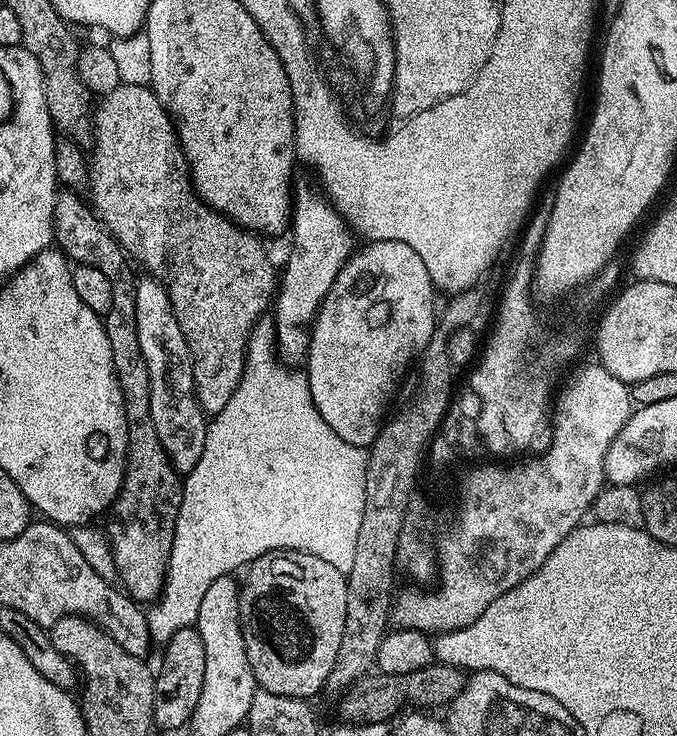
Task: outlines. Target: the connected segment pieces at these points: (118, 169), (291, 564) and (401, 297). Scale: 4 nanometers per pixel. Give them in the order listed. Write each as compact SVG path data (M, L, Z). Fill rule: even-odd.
M120 83L110 94L99 97L94 108L92 139L90 203L129 257L167 288L169 302L192 356L196 400L205 414L217 416L238 386L244 372L248 336L252 327L260 323L267 306L269 309L278 286L278 272L272 269L272 260L264 249L265 241L257 233L229 220L223 212L215 212L200 199L192 187L176 125L149 85Z
M281 550L262 554L247 565L243 576L240 584L240 629L246 642L246 658L250 658L250 670L254 670L257 685L270 694L299 700L312 698L316 691L325 687L341 645L346 623L347 575L334 570L330 562L314 558L314 554Z
M374 240L365 243L363 246L365 248L357 247L353 251L351 258L344 263L338 278L334 282L334 286L330 290L330 294L326 296L320 311L316 314L316 319L310 329L308 338L308 355L306 357L308 368L306 367L306 375L308 385L310 386L310 394L314 398L314 406L318 410L318 414L322 414L322 418L326 420L326 426L330 426L330 430L334 430L334 434L338 434L338 438L342 438L342 442L367 449L376 441L376 436L380 433L380 429L385 423L384 407L388 404L388 395L395 390L396 383L403 378L404 371L408 368L408 363L412 359L413 363L423 353L424 347L428 345L430 338L434 334L438 319L438 304L436 308L437 293L432 287L430 274L426 274L426 265L422 263L422 258L418 258L418 254L414 254L414 249L411 246L406 246L406 242Z

